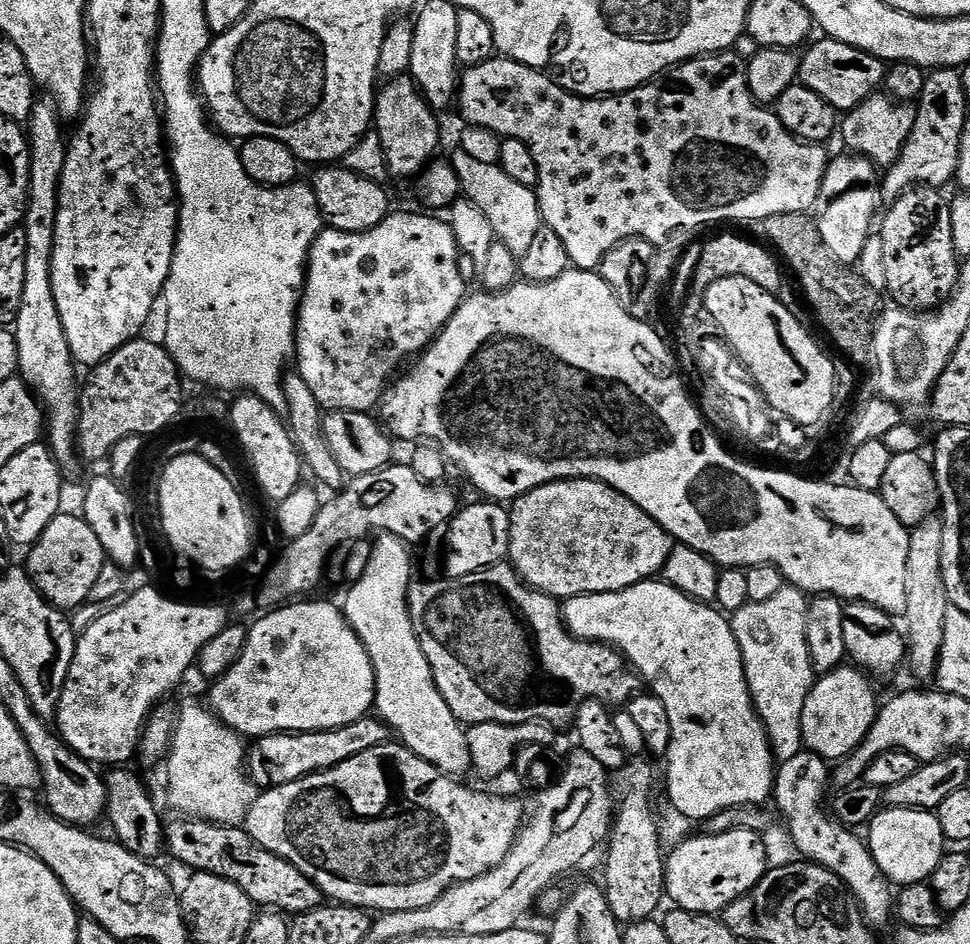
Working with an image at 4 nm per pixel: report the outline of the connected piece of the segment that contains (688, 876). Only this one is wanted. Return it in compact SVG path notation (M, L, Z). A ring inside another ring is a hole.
M735 828L726 834L703 834L684 840L666 856L664 887L667 899L688 912L723 913L734 898L745 896L770 867L765 837L749 828Z

